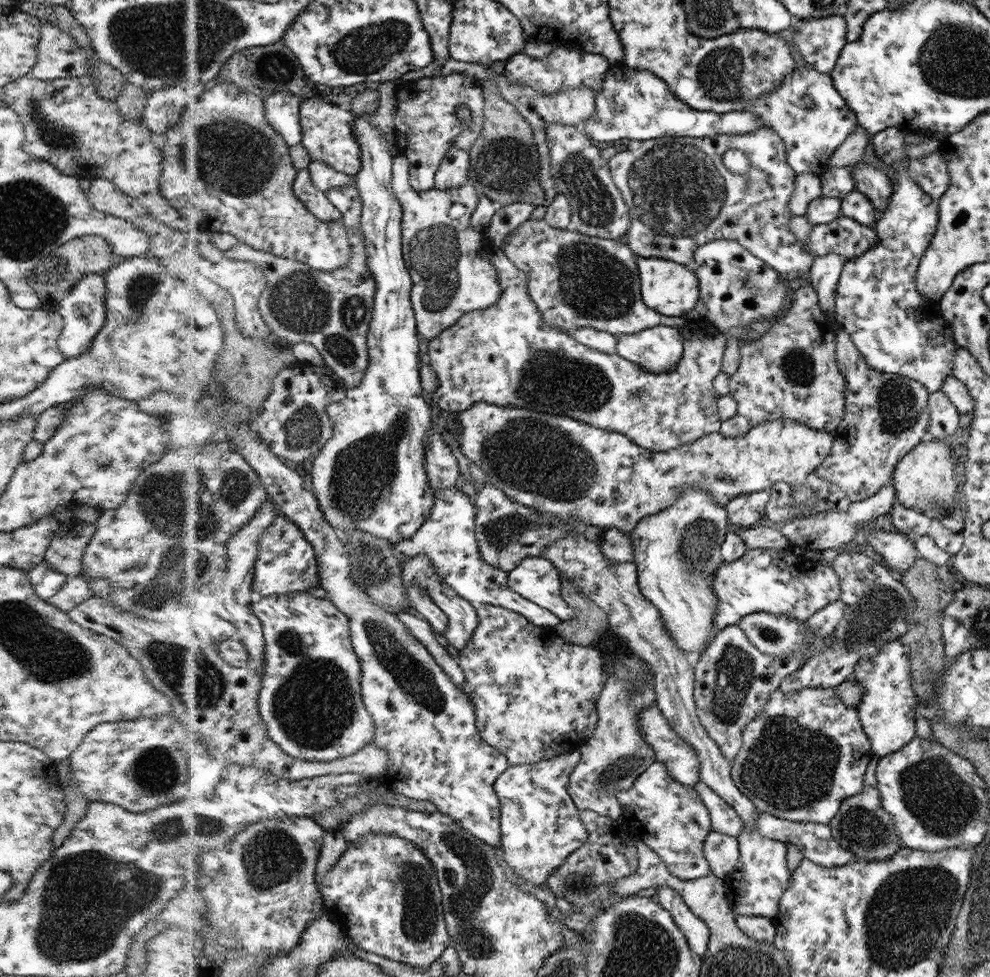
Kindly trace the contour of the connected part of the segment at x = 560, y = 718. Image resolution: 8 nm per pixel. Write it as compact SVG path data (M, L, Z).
M477 604L479 622L463 649L458 649L464 681L459 687L471 700L480 737L507 758L508 766L533 764L577 749L596 728L595 700L608 674L598 647L566 643L552 627L540 627L502 606Z

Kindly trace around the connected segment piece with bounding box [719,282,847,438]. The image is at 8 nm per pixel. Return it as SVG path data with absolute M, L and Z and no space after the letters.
M803 282L794 290L791 304L780 313L771 327L758 339L739 340L739 364L735 374L728 377L728 393L736 402L733 418L720 426L720 434L726 438L741 437L753 427L777 419L789 419L814 430L834 432L844 418L844 390L847 383L836 362L834 334L838 327L820 309L818 295L809 282Z

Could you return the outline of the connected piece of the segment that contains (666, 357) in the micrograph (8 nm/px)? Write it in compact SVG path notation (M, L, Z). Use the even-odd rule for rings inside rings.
M655 325L651 329L645 329L639 333L616 336L615 353L621 355L621 358L629 359L629 362L641 365L646 371L665 374L671 373L679 364L679 360L683 356L683 342L684 335L680 329L665 325Z

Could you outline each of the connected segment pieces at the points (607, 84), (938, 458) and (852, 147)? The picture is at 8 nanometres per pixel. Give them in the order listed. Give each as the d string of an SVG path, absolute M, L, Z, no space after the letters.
M623 60L619 62L613 62L611 64L611 68L608 70L608 73L605 74L603 84L600 86L597 92L595 92L595 109L594 113L592 114L592 117L589 118L587 121L581 122L581 130L585 135L588 136L588 138L592 138L593 140L597 140L597 142L613 142L614 140L621 140L621 138L627 138L627 140L639 140L639 141L648 141L649 139L653 138L663 138L663 137L693 137L693 138L703 138L703 137L713 137L714 134L747 134L749 132L755 132L756 130L761 129L762 127L767 127L767 126L762 126L762 120L756 115L753 114L749 110L743 110L743 111L731 111L728 113L723 113L723 114L717 114L711 111L701 111L701 110L693 110L692 107L687 106L684 102L681 102L680 99L677 99L675 95L672 93L671 90L668 89L668 85L665 84L664 80L661 80L657 78L657 76L653 75L653 72L649 71L635 71L633 69L629 69L628 67L625 67L625 63Z
M927 439L909 450L905 457L896 462L891 480L895 490L894 498L901 506L939 521L951 532L962 532L966 508L961 504L955 464L949 458L949 450L944 440Z
M856 124L853 132L848 134L845 140L831 153L831 156L827 159L826 166L833 169L861 161L863 150L869 144L870 136L871 134L867 134L864 128Z

